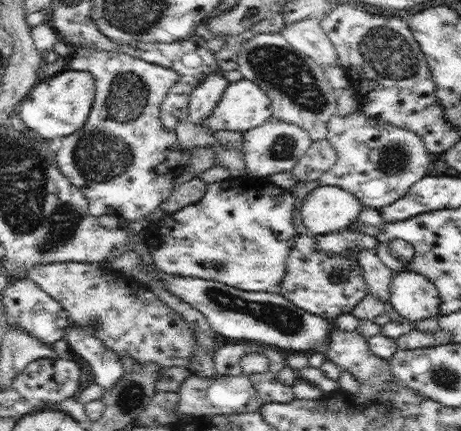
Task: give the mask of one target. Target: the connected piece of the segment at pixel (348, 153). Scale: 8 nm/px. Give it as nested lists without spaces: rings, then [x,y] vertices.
[[[359,109],[345,117],[335,113],[333,118],[327,122],[326,140],[335,147],[338,158],[335,165],[318,179],[319,185],[332,185],[342,187],[345,191],[351,191],[351,194],[355,195],[361,206],[366,209],[374,208],[380,211],[381,208],[391,206],[391,204],[403,198],[412,185],[429,175],[427,169],[431,165],[430,153],[419,135],[403,129],[403,127],[367,117]]]

